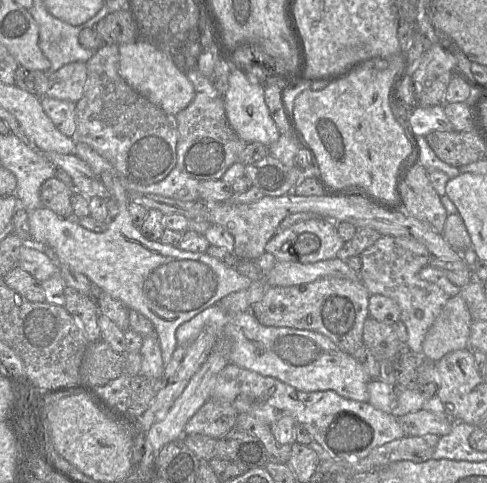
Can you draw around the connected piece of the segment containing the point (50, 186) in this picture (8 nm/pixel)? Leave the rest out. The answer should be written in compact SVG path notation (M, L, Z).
M53 177L41 186L41 205L62 219L70 219L73 218L72 195L71 190L61 180Z

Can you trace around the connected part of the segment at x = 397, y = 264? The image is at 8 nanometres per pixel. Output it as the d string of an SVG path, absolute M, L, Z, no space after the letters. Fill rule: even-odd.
M381 236L360 255L362 266L361 282L369 293L379 294L394 300L400 309L400 321L407 329L405 345L416 355L422 356L422 344L429 328L447 303L449 296L436 284L420 278L420 270L429 264L427 248L409 238Z

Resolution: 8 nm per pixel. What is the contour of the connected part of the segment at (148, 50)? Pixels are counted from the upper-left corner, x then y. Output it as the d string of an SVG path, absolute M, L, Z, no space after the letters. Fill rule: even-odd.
M140 41L119 45L118 71L134 90L173 116L188 107L196 95L192 82L174 64L170 55Z

